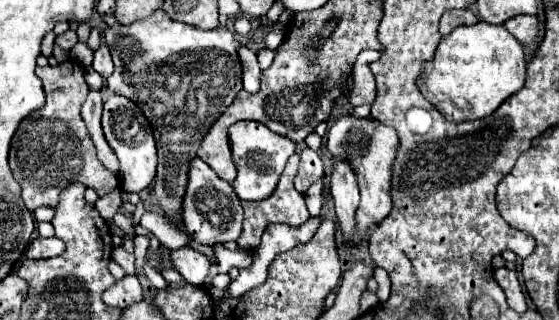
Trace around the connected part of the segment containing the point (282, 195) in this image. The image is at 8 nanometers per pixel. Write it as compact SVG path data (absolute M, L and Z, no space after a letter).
M293 154L289 160L287 160L287 166L281 174L281 180L277 184L277 188L273 190L273 194L261 202L241 202L243 206L243 212L245 212L245 220L243 220L243 232L241 236L237 238L237 246L239 250L245 250L245 252L253 252L259 242L261 242L261 234L265 232L265 228L269 224L289 224L289 226L301 226L303 222L309 220L309 212L307 212L307 206L305 206L305 196L299 194L293 186L293 178L297 174L297 166L299 166L299 154Z

